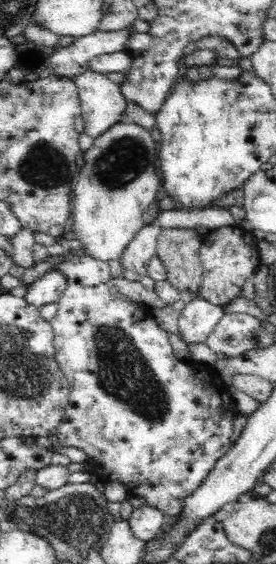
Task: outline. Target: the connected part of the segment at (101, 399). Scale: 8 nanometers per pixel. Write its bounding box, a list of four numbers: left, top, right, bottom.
[49,254,238,516]

